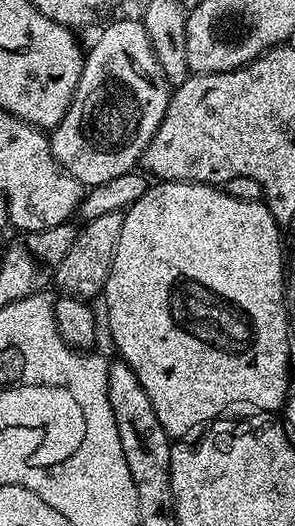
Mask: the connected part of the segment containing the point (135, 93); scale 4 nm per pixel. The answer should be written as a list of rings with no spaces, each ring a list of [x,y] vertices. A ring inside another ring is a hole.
[[[137,19],[110,23],[96,43],[87,47],[82,76],[66,116],[50,134],[52,154],[65,174],[91,188],[137,169],[144,149],[166,116],[170,97],[168,82],[157,67],[150,36],[146,36],[143,21]],[[140,70],[153,70],[152,82]]]

